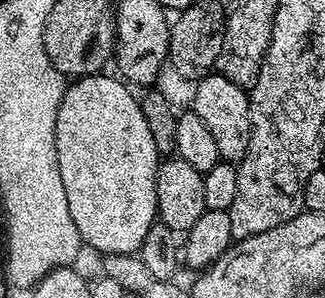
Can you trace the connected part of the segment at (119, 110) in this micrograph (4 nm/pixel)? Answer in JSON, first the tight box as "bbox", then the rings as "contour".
{"bbox":[55,75,159,255],"contour":[[[94,75],[91,77],[76,78],[66,88],[63,95],[63,103],[59,103],[59,115],[55,119],[55,151],[59,159],[59,175],[63,175],[63,191],[67,191],[67,207],[71,207],[71,219],[75,219],[75,227],[79,231],[82,242],[93,249],[98,249],[101,255],[110,253],[137,253],[143,243],[143,235],[158,220],[157,200],[155,199],[155,179],[157,178],[157,166],[159,154],[155,147],[155,139],[151,139],[151,131],[147,127],[147,119],[143,119],[141,102],[135,96],[134,90],[124,80],[116,76]]]}

